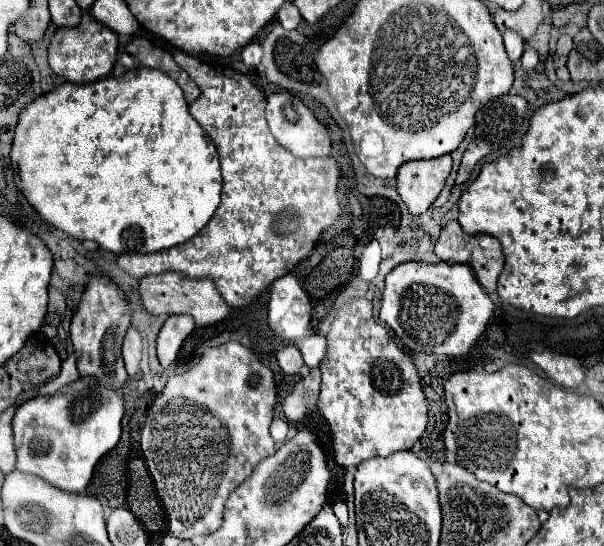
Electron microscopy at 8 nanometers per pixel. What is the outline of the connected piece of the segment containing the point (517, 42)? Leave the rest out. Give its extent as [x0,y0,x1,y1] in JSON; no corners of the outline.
[503,30,525,66]

